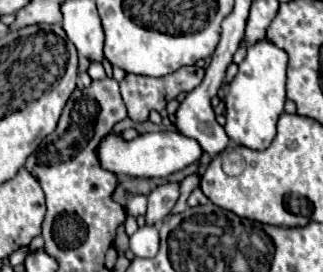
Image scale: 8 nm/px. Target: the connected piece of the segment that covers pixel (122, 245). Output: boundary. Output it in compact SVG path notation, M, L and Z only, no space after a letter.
M124 223L119 225L117 228L114 246L118 251L118 254L125 254L125 252L129 249L129 237L126 235Z

